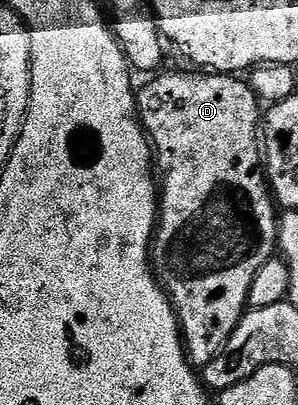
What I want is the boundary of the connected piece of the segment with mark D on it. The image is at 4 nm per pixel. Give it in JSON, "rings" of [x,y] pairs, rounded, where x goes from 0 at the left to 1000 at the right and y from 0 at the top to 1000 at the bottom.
{"rings":[[[651,178],[664,183],[544,183],[517,193],[490,215],[460,225],[463,291],[477,299],[477,319],[490,323],[507,353],[513,378],[523,383],[523,410],[547,420],[537,430],[537,526],[523,575],[510,590],[510,664],[520,686],[544,701],[547,716],[581,746],[597,770],[597,795],[611,805],[611,830],[624,847],[624,881],[638,886],[641,904],[674,909],[715,894],[718,881],[745,867],[752,849],[792,820],[815,775],[832,763],[839,714],[852,699],[859,672],[886,662],[903,637],[923,635],[933,617],[933,553],[936,521],[926,516],[919,481],[909,477],[896,447],[896,425],[886,417],[886,370],[872,358],[872,304],[886,291],[886,272],[839,215],[836,200],[779,183],[735,183],[728,178]]]}

